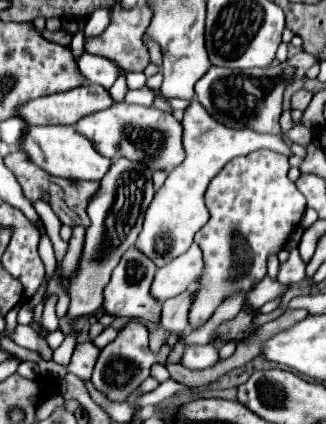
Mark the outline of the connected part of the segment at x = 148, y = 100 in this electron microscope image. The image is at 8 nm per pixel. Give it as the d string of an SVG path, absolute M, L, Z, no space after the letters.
M148 86L138 88L138 90L128 90L128 94L126 94L126 102L128 102L128 104L152 106L152 102L154 102L154 92L152 92Z

